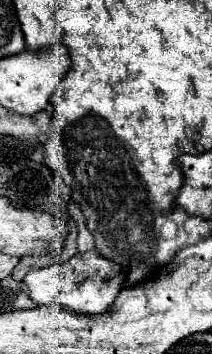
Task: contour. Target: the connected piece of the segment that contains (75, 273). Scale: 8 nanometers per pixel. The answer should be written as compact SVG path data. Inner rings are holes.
M77 252L71 260L39 270L31 270L25 280L29 286L29 296L37 304L65 304L67 308L79 314L101 314L107 310L123 288L123 274L119 274L119 266L109 258L103 258L99 252Z

